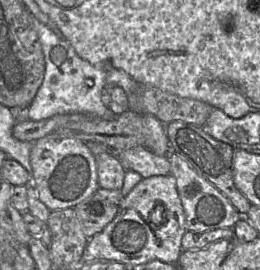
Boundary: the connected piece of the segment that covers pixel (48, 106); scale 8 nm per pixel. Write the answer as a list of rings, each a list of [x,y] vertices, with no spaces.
[[[35,17],[33,23],[37,31],[42,48],[45,70],[44,77],[34,99],[27,107],[29,119],[40,121],[51,118],[57,114],[85,113],[103,120],[109,120],[116,116],[101,101],[101,90],[106,86],[106,69],[110,67],[95,67],[86,60],[80,58],[73,47],[63,37],[59,37],[52,30],[38,21]]]

